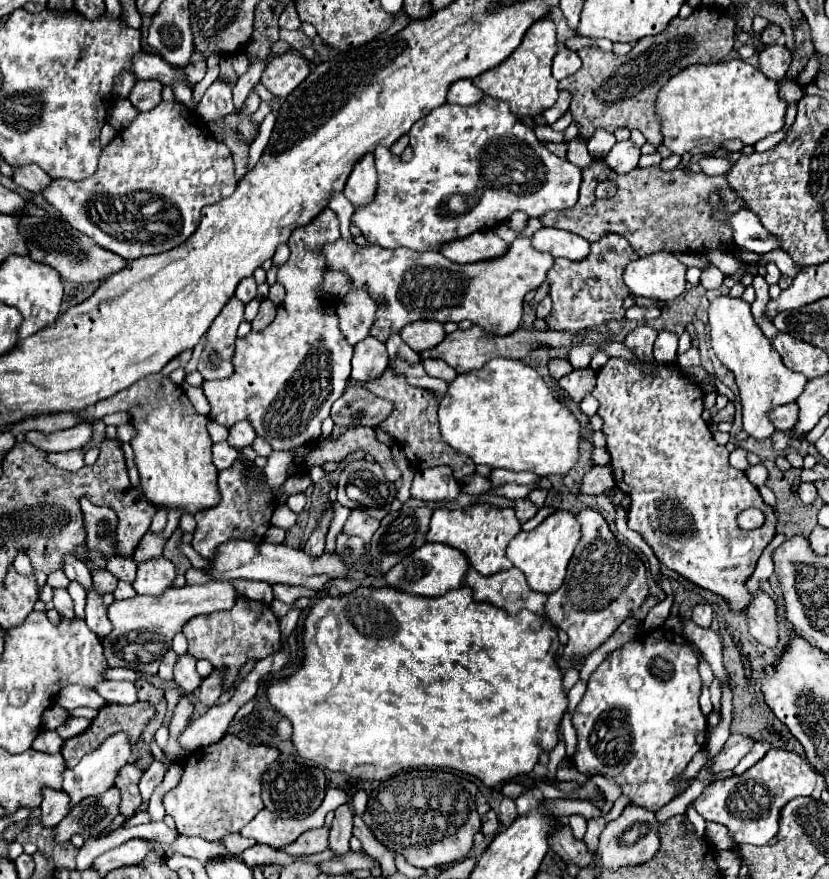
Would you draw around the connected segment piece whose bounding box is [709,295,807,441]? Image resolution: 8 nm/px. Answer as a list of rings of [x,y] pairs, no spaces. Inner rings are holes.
[[[719,295],[717,299],[713,299],[709,305],[709,327],[711,347],[719,361],[733,371],[739,387],[739,397],[743,405],[743,431],[757,441],[771,437],[775,427],[767,411],[771,411],[771,407],[779,407],[797,399],[803,393],[807,379],[803,379],[801,373],[795,373],[783,365],[779,353],[775,351],[775,347],[771,347],[771,341],[753,321],[751,305],[741,297],[735,299],[731,295]]]

